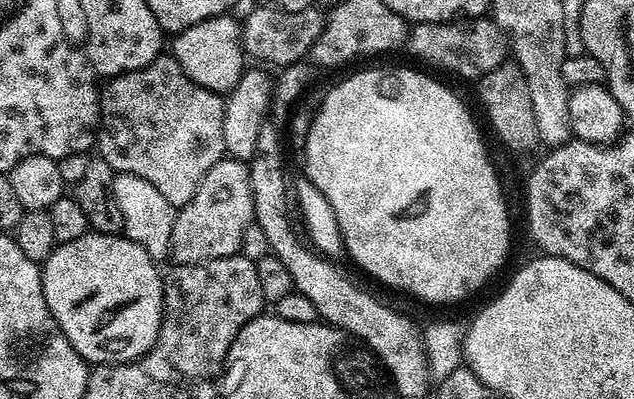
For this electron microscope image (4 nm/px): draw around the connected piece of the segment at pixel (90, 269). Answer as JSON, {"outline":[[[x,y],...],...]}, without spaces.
{"outline":[[[91,230],[85,232],[80,238],[76,238],[76,242],[58,244],[48,254],[46,260],[42,261],[40,267],[42,270],[44,302],[48,302],[48,310],[54,321],[60,326],[64,338],[68,338],[68,342],[76,350],[76,354],[80,354],[83,360],[94,366],[100,364],[131,364],[133,360],[138,360],[150,353],[156,338],[160,334],[160,326],[162,325],[162,281],[164,276],[161,271],[158,273],[159,265],[150,257],[148,250],[144,250],[144,246],[132,242],[125,234],[109,236],[103,232]]]}

